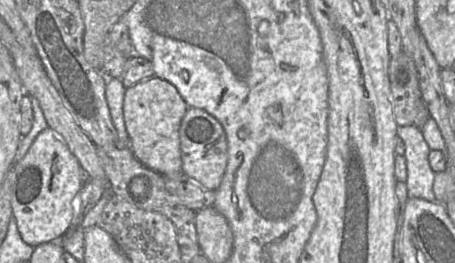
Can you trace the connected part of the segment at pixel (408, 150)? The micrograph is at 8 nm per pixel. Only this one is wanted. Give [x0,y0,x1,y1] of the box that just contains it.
[397,126,436,202]

